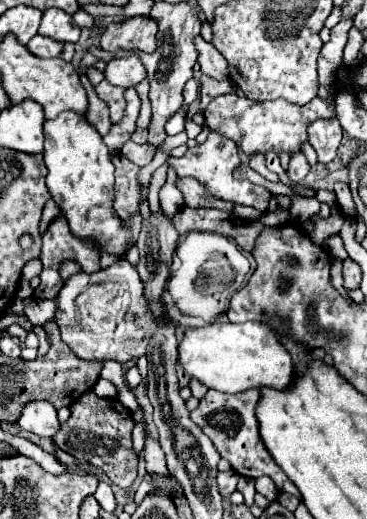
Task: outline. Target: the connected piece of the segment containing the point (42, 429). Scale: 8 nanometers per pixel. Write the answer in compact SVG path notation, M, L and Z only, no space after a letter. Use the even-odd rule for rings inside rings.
M29 401L23 411L19 413L17 425L23 431L35 433L39 437L51 437L59 431L59 419L57 411L47 401Z

